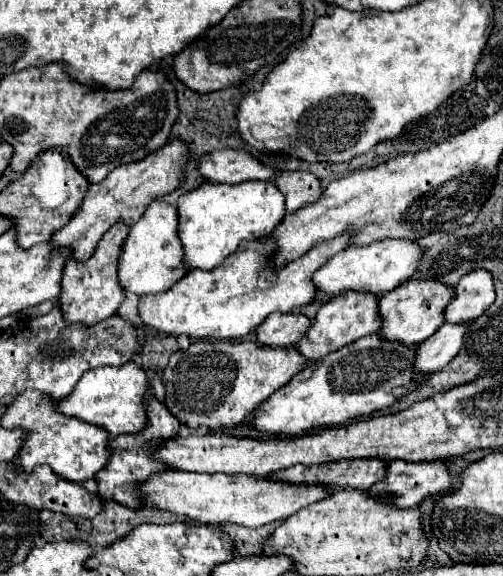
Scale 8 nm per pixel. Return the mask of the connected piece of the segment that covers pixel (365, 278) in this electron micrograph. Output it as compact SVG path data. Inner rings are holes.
M385 238L367 246L349 246L341 254L333 256L327 264L323 264L315 274L317 290L325 294L341 294L345 290L365 290L373 294L385 294L403 282L409 282L413 274L419 270L419 264L425 256L425 248L419 246L415 240L397 240Z

